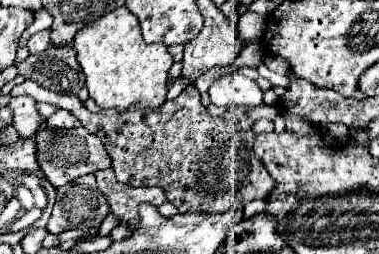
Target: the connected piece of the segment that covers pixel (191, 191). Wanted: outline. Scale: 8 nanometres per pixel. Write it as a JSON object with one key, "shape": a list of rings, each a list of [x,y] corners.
{"shape":[[[187,86],[177,98],[165,100],[165,104],[157,110],[129,110],[123,114],[117,114],[115,110],[99,110],[89,112],[77,96],[67,94],[55,94],[51,98],[53,106],[65,108],[69,112],[75,112],[81,126],[89,130],[91,134],[99,136],[103,140],[103,146],[107,148],[113,170],[117,176],[117,182],[131,184],[131,176],[135,178],[137,186],[159,186],[165,192],[167,202],[171,202],[179,214],[197,212],[197,214],[223,214],[229,208],[241,208],[251,200],[263,200],[271,194],[275,188],[275,180],[267,174],[261,160],[253,154],[253,132],[251,124],[259,118],[271,118],[271,112],[277,112],[273,106],[259,106],[259,108],[245,108],[245,106],[231,106],[225,116],[213,118],[209,116],[207,108],[199,102],[199,90],[195,86]]]}

